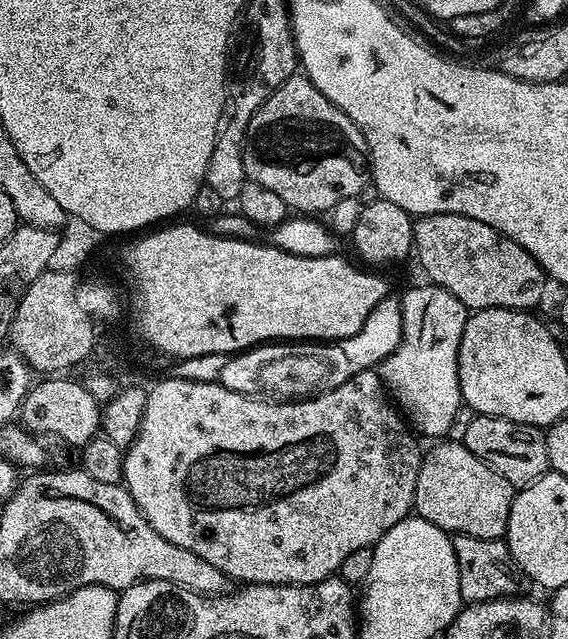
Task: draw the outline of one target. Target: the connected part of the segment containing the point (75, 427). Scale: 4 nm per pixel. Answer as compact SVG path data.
M47 377L44 383L36 382L23 399L21 423L30 434L36 437L52 435L70 445L74 439L84 439L88 443L101 431L101 404L85 389L82 382L74 383L67 377Z

